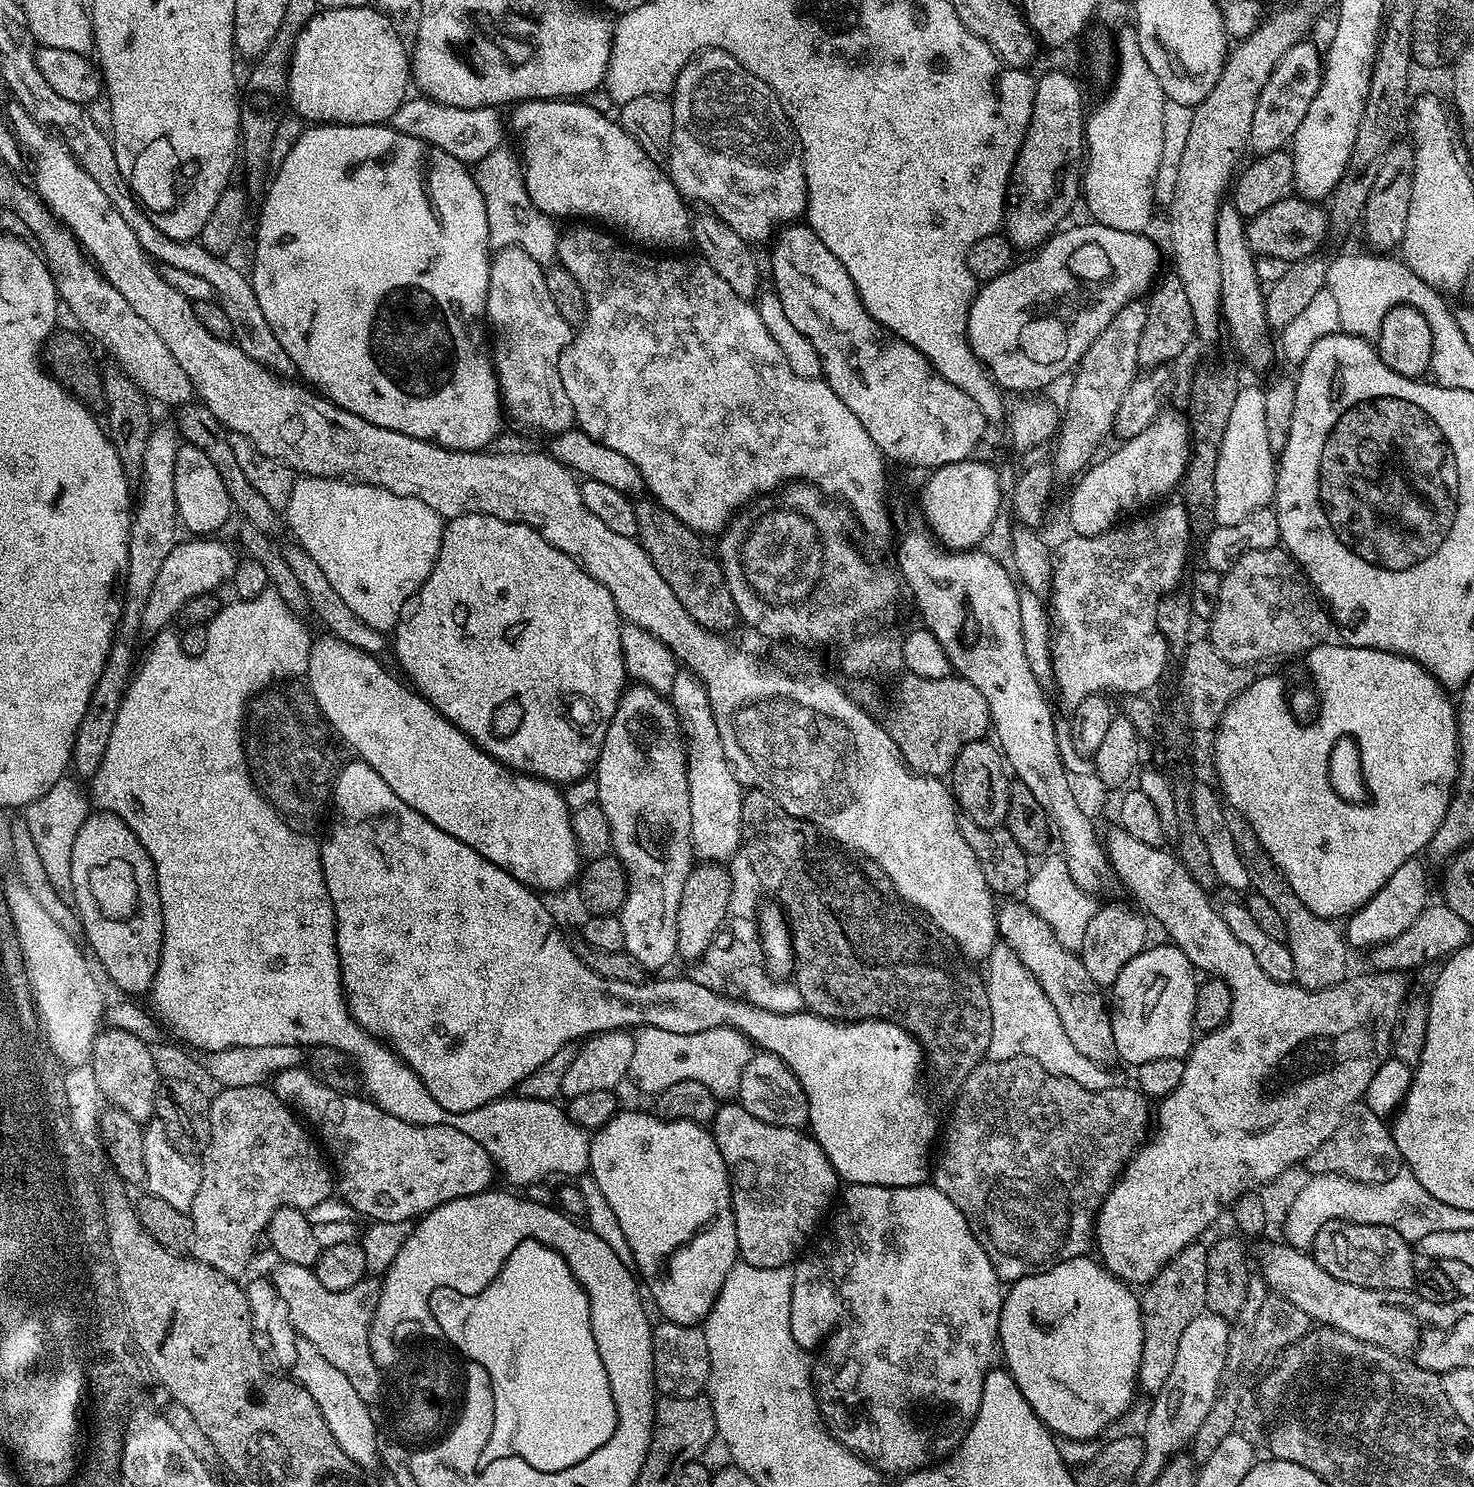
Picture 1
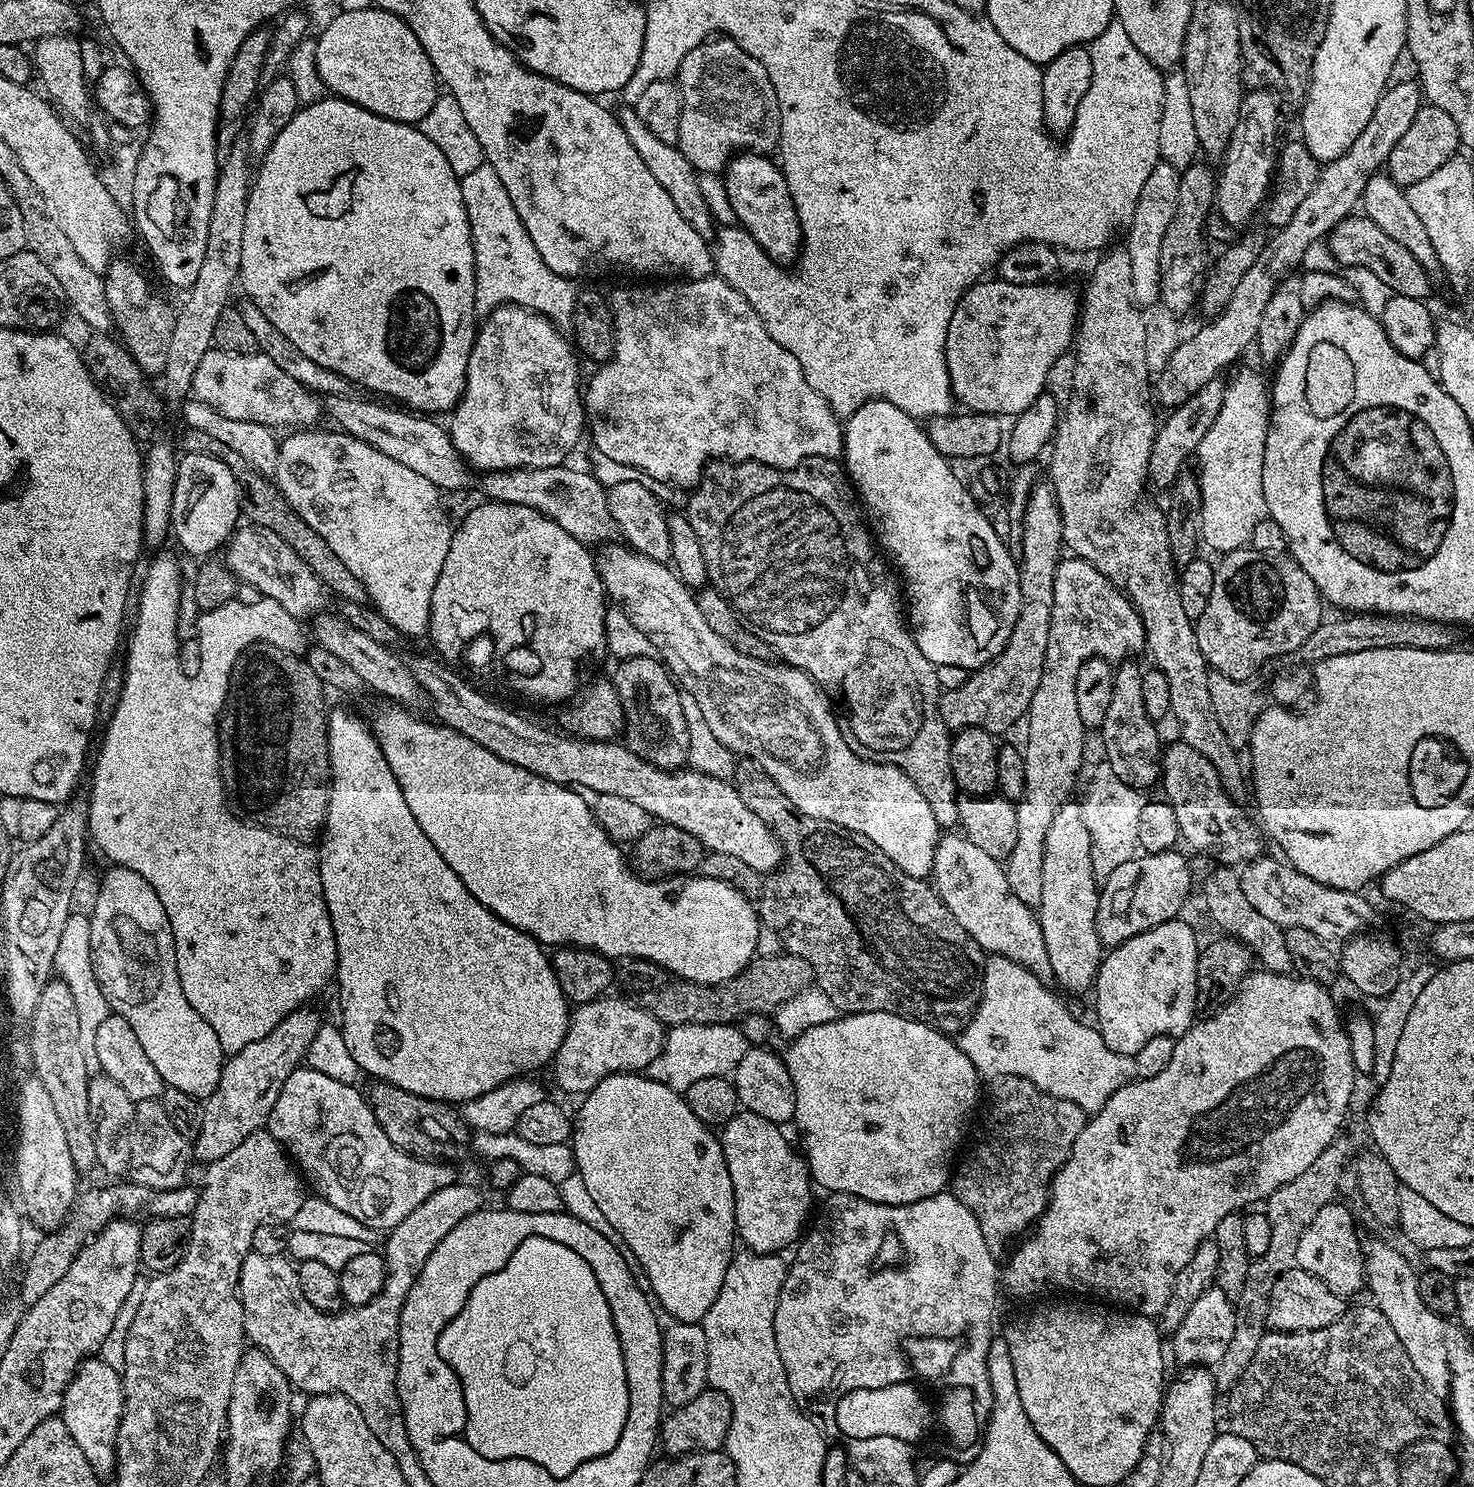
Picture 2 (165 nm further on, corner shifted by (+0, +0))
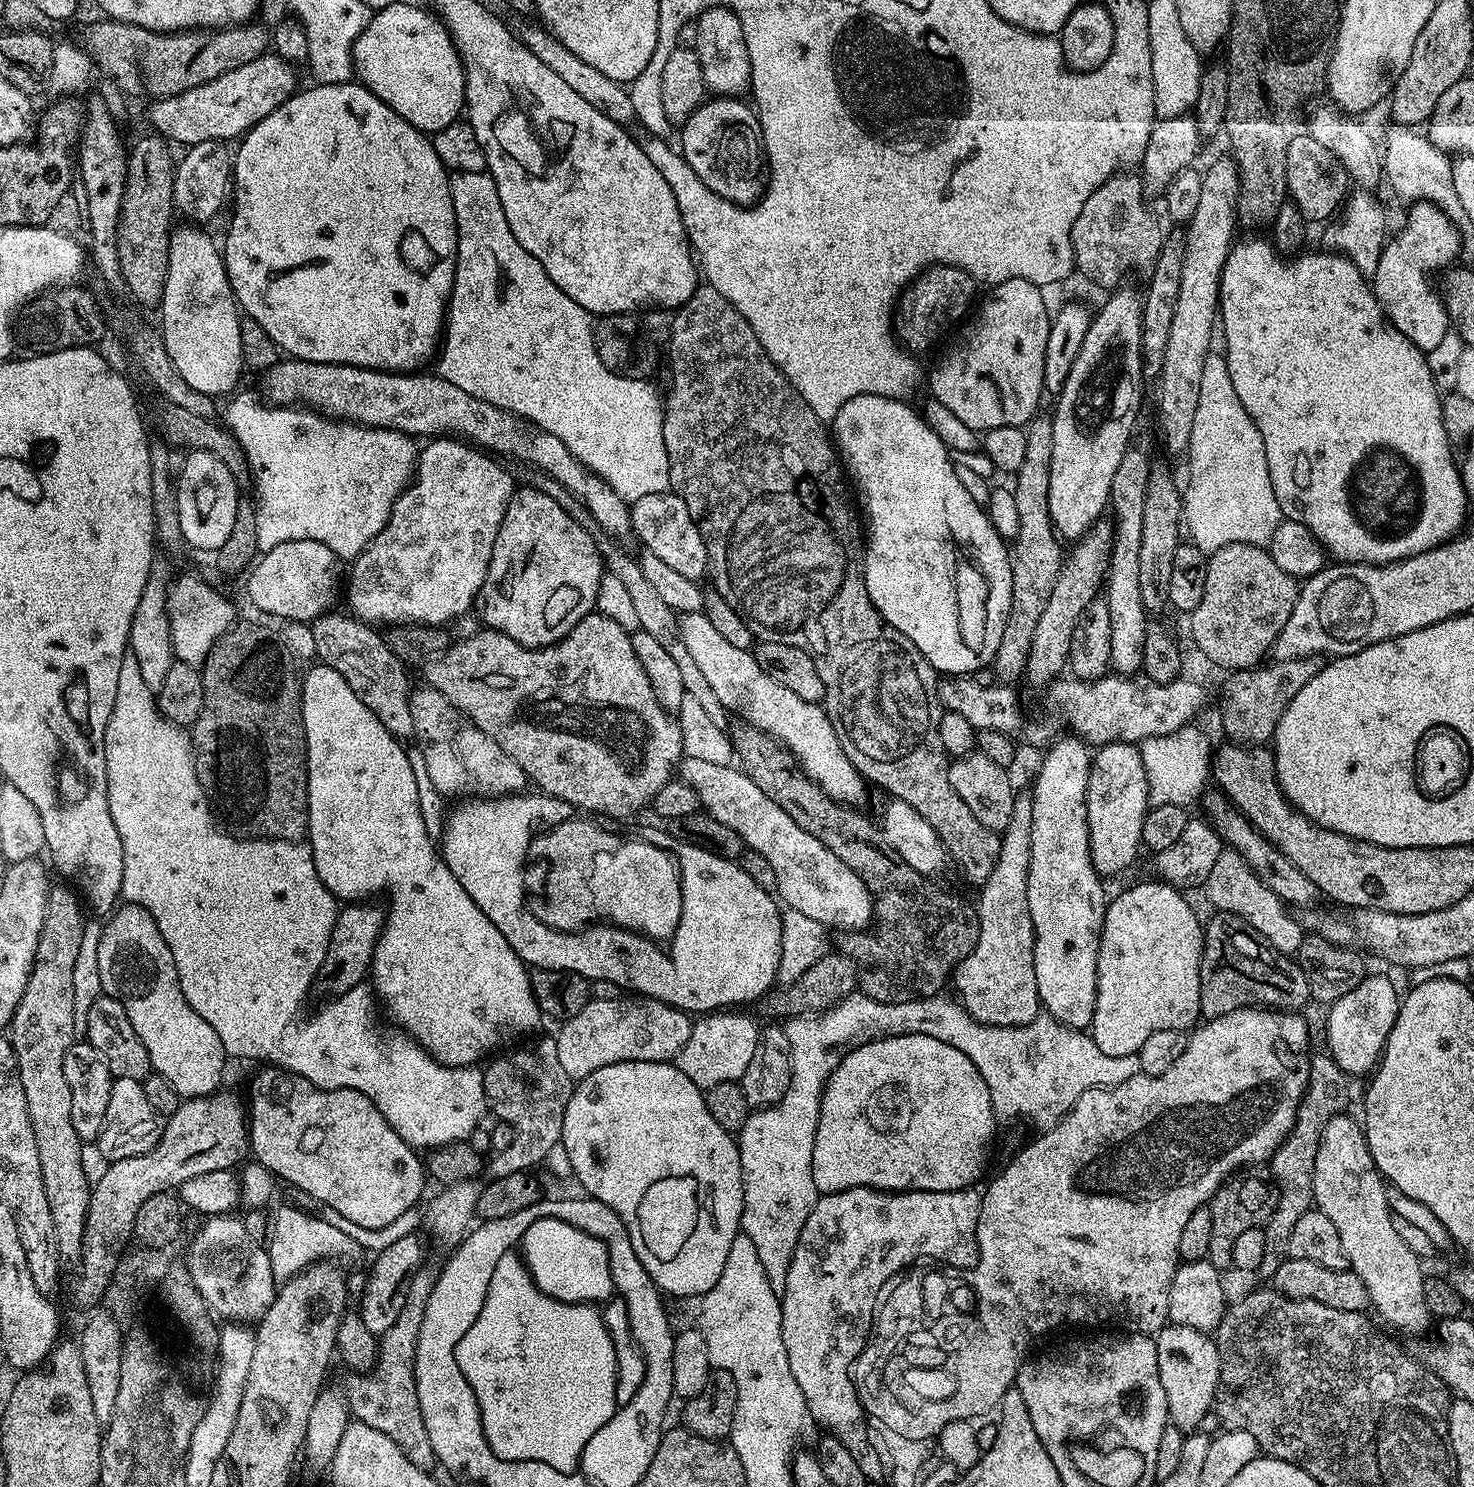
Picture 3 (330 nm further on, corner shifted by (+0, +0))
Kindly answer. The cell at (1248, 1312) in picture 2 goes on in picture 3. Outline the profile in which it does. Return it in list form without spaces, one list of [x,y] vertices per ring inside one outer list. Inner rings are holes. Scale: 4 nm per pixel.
[[[1313,1051],[1308,1065],[1308,1090],[1300,1099],[1300,1109],[1296,1112],[1296,1125],[1288,1131],[1288,1137],[1282,1142],[1282,1146],[1272,1156],[1271,1167],[1276,1167],[1276,1180],[1278,1195],[1276,1209],[1272,1211],[1272,1217],[1263,1225],[1266,1234],[1266,1258],[1262,1258],[1262,1266],[1259,1275],[1271,1278],[1278,1270],[1278,1266],[1288,1256],[1288,1243],[1290,1233],[1302,1214],[1306,1214],[1313,1207],[1312,1199],[1312,1175],[1314,1174],[1314,1158],[1318,1154],[1318,1146],[1322,1129],[1326,1122],[1330,1122],[1332,1116],[1339,1116],[1351,1098],[1352,1092],[1348,1089],[1350,1076],[1336,1065],[1335,1059],[1327,1051]]]

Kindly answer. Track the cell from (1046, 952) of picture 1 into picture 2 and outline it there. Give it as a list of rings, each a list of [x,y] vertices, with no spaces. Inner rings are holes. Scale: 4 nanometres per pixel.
[[[944,834],[934,856],[934,887],[962,928],[989,955],[1006,957],[1021,964],[1045,982],[1053,979],[1049,954],[1039,917],[1031,905],[1022,903],[1010,890],[1008,873],[1001,861],[990,858],[963,834]]]

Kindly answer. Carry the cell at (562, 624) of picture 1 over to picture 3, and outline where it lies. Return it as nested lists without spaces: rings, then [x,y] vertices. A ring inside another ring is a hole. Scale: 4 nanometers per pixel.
[[[526,486],[517,487],[506,506],[488,569],[491,577],[503,579],[507,588],[502,604],[505,614],[499,627],[506,636],[525,644],[527,648],[545,648],[570,634],[570,630],[574,630],[574,626],[578,626],[578,622],[582,622],[582,618],[595,609],[602,559],[591,531],[576,521],[554,498],[533,486]]]

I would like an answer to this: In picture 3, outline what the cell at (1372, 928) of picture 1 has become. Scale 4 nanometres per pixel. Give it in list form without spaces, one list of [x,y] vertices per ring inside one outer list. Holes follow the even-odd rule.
[[[1367,975],[1354,991],[1344,994],[1342,998],[1329,1005],[1326,1018],[1326,1038],[1329,1055],[1335,1059],[1336,1065],[1349,1076],[1364,1074],[1377,1065],[1381,1059],[1385,1042],[1388,1040],[1389,1032],[1393,1029],[1400,1009],[1400,993],[1394,988],[1393,982],[1386,976]]]

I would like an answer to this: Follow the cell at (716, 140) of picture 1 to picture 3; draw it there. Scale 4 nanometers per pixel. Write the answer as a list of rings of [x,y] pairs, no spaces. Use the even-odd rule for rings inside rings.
[[[711,8],[703,12],[695,24],[694,49],[701,63],[707,91],[720,98],[743,97],[752,87],[752,67],[742,22],[729,8]]]

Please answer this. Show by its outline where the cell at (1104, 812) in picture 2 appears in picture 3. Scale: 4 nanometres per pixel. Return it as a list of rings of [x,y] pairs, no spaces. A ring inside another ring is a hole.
[[[1196,724],[1182,727],[1168,735],[1158,735],[1141,741],[1141,755],[1148,776],[1149,803],[1189,807],[1202,792],[1211,773],[1214,743]]]

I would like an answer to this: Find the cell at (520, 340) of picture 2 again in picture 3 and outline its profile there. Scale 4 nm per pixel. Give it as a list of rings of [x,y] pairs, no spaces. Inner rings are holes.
[[[432,438],[427,441],[428,444],[419,449],[416,457],[416,467],[410,477],[411,483],[421,484],[421,496],[416,496],[415,487],[409,486],[404,489],[400,499],[394,502],[391,514],[384,522],[384,527],[377,531],[376,535],[369,539],[368,545],[360,551],[360,555],[351,561],[352,573],[347,573],[346,588],[348,584],[348,604],[351,615],[355,619],[369,625],[381,626],[380,624],[404,624],[411,626],[413,624],[448,626],[453,620],[464,613],[471,613],[472,603],[476,600],[476,595],[484,588],[484,583],[490,580],[490,558],[494,550],[494,542],[498,538],[498,530],[502,526],[502,518],[506,514],[506,506],[510,502],[514,491],[514,483],[512,484],[512,476],[504,468],[499,468],[495,464],[497,461],[491,455],[485,454],[483,451],[477,450],[475,447],[469,446],[464,442],[457,442],[452,438]],[[456,500],[460,504],[464,504],[464,516],[456,516]]]

